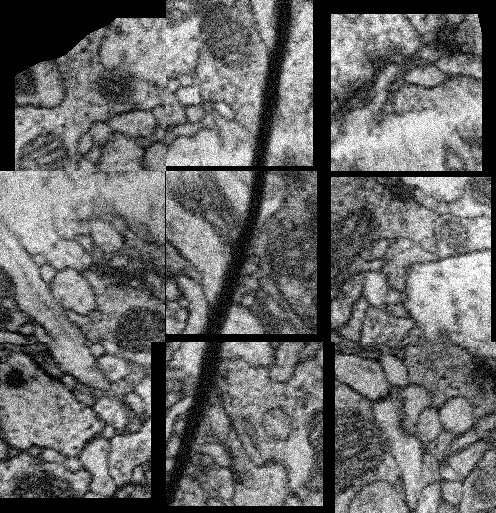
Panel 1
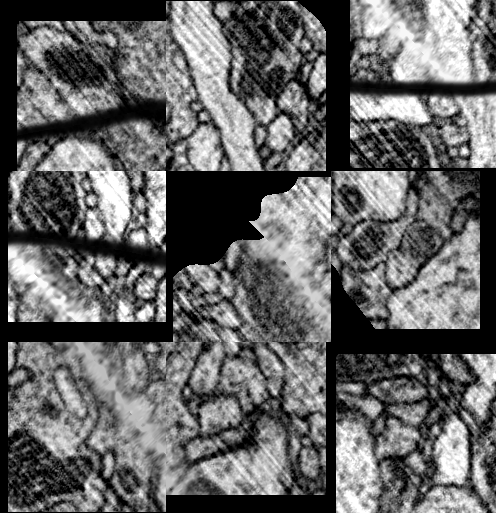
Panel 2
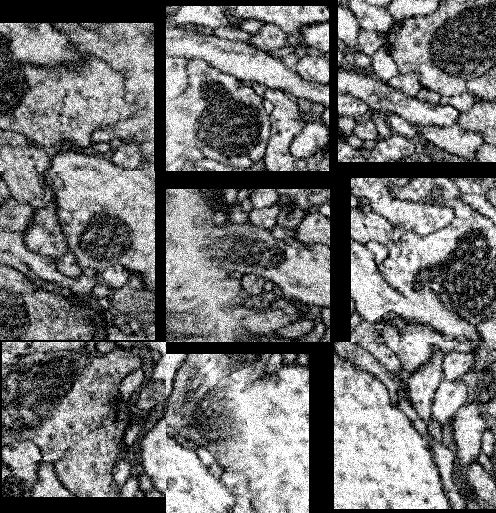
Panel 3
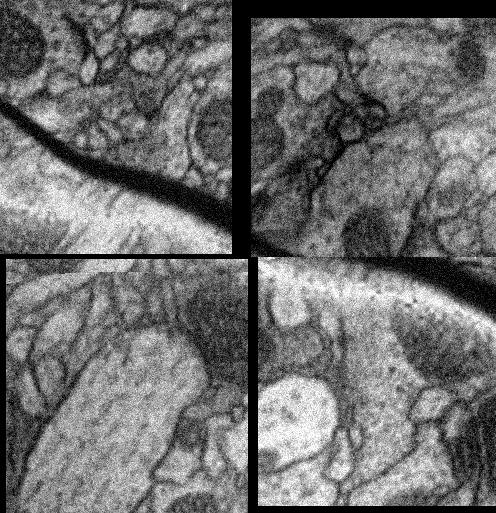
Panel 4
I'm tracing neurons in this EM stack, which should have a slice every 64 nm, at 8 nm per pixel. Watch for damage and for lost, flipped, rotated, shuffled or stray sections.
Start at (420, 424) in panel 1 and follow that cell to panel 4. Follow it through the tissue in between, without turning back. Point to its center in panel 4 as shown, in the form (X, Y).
(17, 344)

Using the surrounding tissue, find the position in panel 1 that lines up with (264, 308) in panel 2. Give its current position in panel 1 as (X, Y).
(235, 26)

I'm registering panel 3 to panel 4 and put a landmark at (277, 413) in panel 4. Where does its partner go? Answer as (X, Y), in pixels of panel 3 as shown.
(178, 479)

